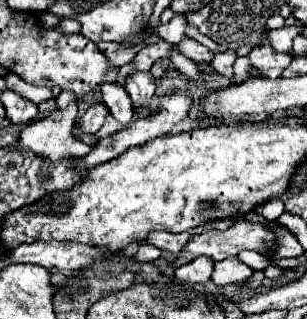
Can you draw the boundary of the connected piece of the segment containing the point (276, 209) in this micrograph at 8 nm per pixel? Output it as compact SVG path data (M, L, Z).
M270 200L270 202L266 202L264 206L262 206L262 216L268 220L268 222L274 222L280 214L284 212L284 202L282 200Z

